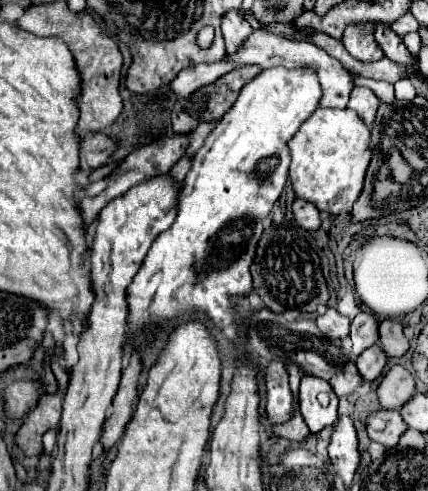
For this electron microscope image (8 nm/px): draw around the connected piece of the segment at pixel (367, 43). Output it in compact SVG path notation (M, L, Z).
M350 23L344 29L342 43L354 59L360 61L378 61L384 57L384 51L378 47L374 39L372 23Z

